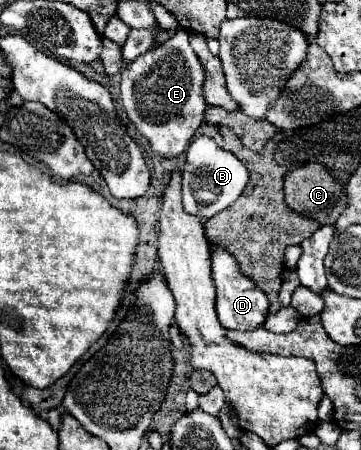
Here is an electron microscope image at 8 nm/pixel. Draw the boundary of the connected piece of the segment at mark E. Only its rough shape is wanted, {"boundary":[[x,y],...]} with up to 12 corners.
{"boundary":[[179,30],[121,72],[129,120],[175,158],[203,124],[205,70]]}

